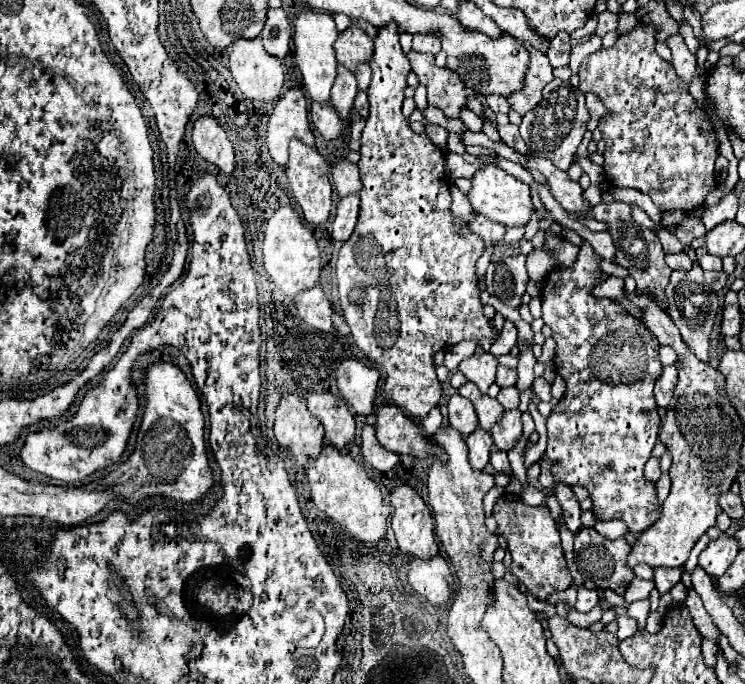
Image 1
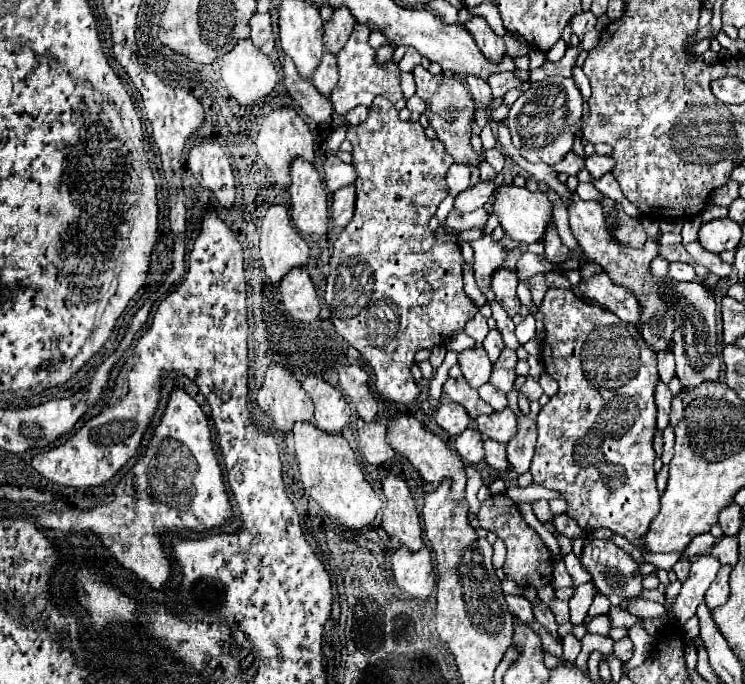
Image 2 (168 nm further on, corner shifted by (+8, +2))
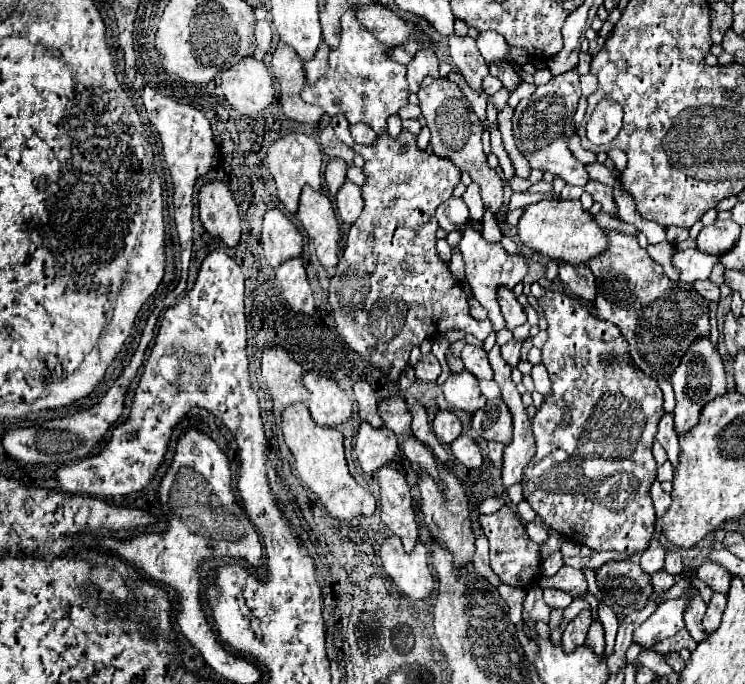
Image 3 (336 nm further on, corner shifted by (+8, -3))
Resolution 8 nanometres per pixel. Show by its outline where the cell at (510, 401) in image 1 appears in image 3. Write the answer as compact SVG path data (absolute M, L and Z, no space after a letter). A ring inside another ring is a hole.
M493 379L480 381L479 386L481 392L488 400L501 397L500 388Z

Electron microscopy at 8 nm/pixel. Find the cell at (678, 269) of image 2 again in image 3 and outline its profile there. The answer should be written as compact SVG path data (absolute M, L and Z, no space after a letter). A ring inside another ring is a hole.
M705 279L705 281L695 281L695 283L693 283L693 289L695 289L699 295L703 295L705 299L709 299L709 301L719 301L719 287L717 287L715 283L711 283L709 279Z

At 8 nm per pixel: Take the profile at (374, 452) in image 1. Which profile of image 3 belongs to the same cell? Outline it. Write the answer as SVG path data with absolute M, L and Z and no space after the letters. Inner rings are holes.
M361 423L355 437L355 455L365 473L373 473L387 465L395 457L397 449L397 435L391 429L373 429L369 423Z

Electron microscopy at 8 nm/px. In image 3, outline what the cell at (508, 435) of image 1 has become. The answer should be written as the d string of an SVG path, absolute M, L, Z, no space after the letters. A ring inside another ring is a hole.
M501 397L489 399L483 409L475 411L471 427L485 441L499 441L505 445L511 443L511 413Z

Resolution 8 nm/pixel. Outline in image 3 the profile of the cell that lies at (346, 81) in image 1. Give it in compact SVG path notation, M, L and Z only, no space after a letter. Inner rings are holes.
M321 43L317 53L315 53L315 59L307 61L303 67L305 67L305 79L307 83L317 83L317 79L327 71L327 59L329 59L329 47L327 43Z

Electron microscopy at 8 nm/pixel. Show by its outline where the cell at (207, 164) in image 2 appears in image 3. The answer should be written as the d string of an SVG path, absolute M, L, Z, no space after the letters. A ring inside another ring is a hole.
M223 181L209 183L199 193L199 219L211 237L217 237L225 247L237 247L241 225L237 205L229 185Z

